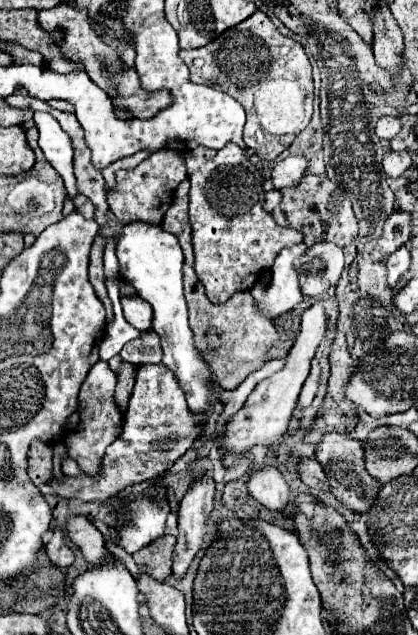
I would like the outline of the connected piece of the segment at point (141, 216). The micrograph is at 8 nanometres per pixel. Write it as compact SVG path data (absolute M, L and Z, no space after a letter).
M160 149L158 153L152 153L148 159L144 159L134 169L116 171L118 193L108 193L110 211L124 225L132 223L132 221L146 221L146 223L152 223L152 225L160 225L166 209L170 207L170 203L174 199L176 187L186 177L188 177L188 173L186 173L186 165L184 165L184 153Z

